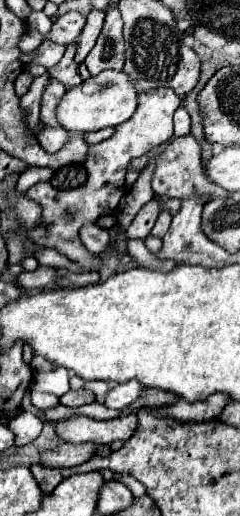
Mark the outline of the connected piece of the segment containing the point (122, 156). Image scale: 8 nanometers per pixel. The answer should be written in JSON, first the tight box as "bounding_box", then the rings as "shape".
{"bounding_box":[25,88,181,270],"shape":[[[159,88],[151,92],[139,94],[139,110],[131,122],[123,122],[123,126],[115,128],[113,138],[91,146],[91,158],[85,162],[87,182],[83,188],[55,188],[51,182],[39,182],[31,186],[25,194],[41,204],[43,208],[43,224],[31,232],[31,240],[39,246],[55,248],[65,254],[69,260],[79,262],[87,270],[97,270],[99,260],[87,252],[83,242],[79,242],[79,226],[87,222],[95,222],[101,214],[115,214],[121,196],[125,194],[125,168],[131,162],[131,156],[141,156],[155,146],[167,144],[173,136],[173,112],[181,104],[181,98],[171,88]]]}

